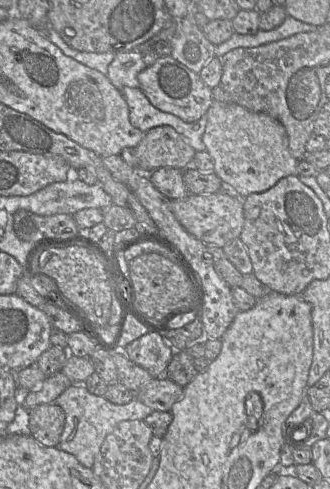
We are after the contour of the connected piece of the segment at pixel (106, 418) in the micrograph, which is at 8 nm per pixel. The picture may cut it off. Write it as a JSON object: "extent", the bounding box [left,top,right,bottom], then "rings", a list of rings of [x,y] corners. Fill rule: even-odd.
{"extent":[55,384,154,469],"rings":[[[72,384],[55,402],[65,413],[65,427],[58,448],[74,455],[87,468],[92,469],[95,457],[105,438],[125,420],[144,420],[154,410],[138,398],[125,405],[109,402],[104,396],[91,394],[83,384]]]}

